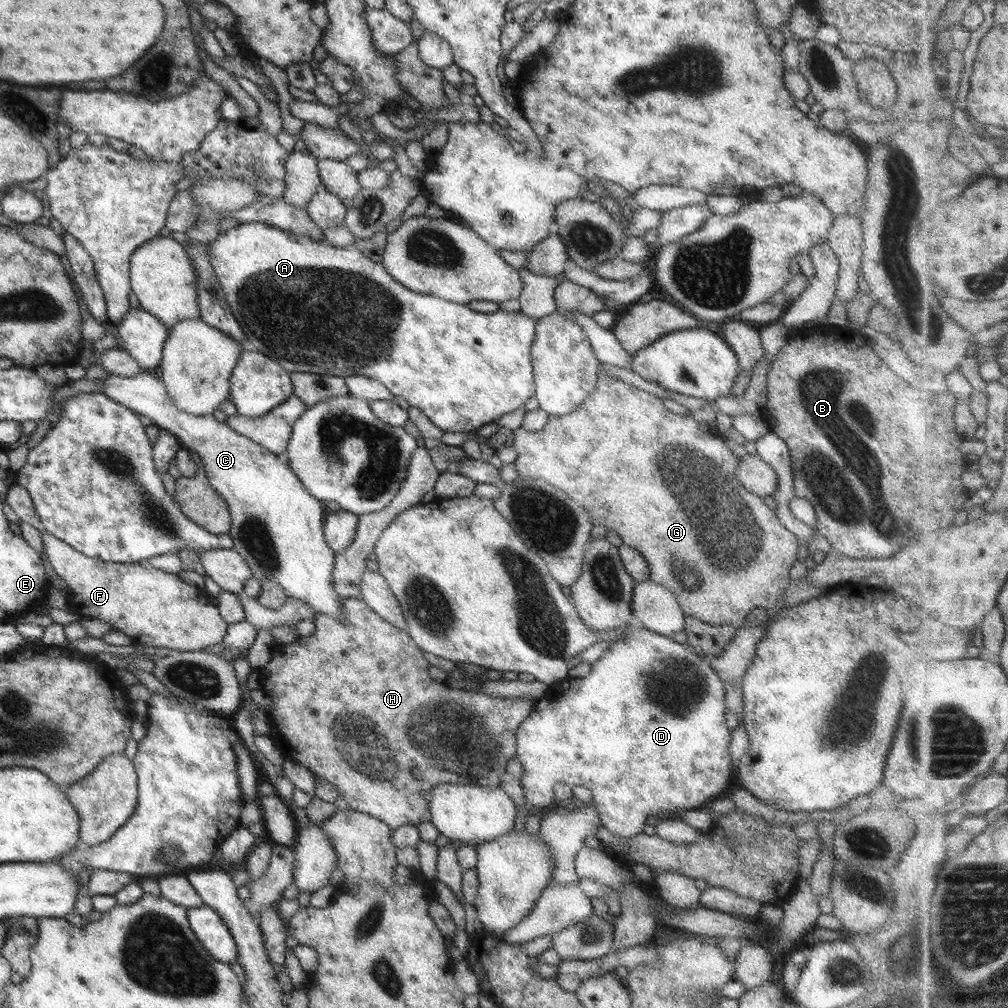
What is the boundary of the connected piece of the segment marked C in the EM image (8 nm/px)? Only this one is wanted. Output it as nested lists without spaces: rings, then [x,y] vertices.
[[[144,371],[130,378],[109,374],[109,377],[104,381],[103,392],[108,398],[129,408],[137,415],[142,414],[142,416],[150,418],[152,424],[162,431],[174,435],[178,444],[186,450],[192,450],[198,454],[210,485],[220,497],[224,498],[225,504],[230,509],[231,529],[228,533],[233,538],[233,549],[250,566],[253,577],[259,581],[270,579],[277,582],[278,586],[283,588],[287,598],[307,602],[315,610],[315,614],[322,613],[343,619],[340,606],[340,601],[343,598],[339,598],[334,592],[331,581],[336,553],[325,543],[322,502],[316,501],[306,491],[300,479],[292,473],[289,466],[284,466],[276,455],[262,448],[260,444],[234,432],[228,424],[218,422],[214,415],[195,415],[181,409],[171,399],[166,385],[157,372]]]

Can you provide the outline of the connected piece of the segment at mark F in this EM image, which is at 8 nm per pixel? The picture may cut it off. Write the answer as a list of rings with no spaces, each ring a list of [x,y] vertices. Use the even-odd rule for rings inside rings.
[[[48,532],[42,535],[45,555],[54,571],[65,581],[70,594],[71,609],[83,617],[103,620],[129,636],[137,644],[171,648],[174,651],[202,651],[208,646],[223,642],[228,624],[220,616],[216,605],[210,602],[207,592],[198,586],[182,581],[178,575],[160,571],[146,564],[116,564],[88,558],[69,544]]]

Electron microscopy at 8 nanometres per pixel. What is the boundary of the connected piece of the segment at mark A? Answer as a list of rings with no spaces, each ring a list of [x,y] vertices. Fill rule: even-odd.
[[[240,223],[235,228],[220,234],[209,246],[209,257],[216,276],[220,279],[226,300],[230,305],[234,318],[246,337],[247,346],[255,349],[280,364],[289,373],[300,372],[312,375],[332,375],[345,379],[347,376],[358,375],[376,379],[393,394],[408,402],[409,406],[420,408],[434,426],[444,433],[476,433],[480,427],[494,423],[504,414],[514,412],[524,406],[528,398],[535,396],[535,380],[531,361],[531,346],[534,342],[535,318],[530,318],[520,311],[502,311],[482,314],[474,312],[467,305],[456,304],[437,296],[412,292],[399,282],[396,282],[380,262],[372,262],[358,249],[336,248],[326,240],[312,240],[310,236],[294,236],[287,231],[263,224]]]

